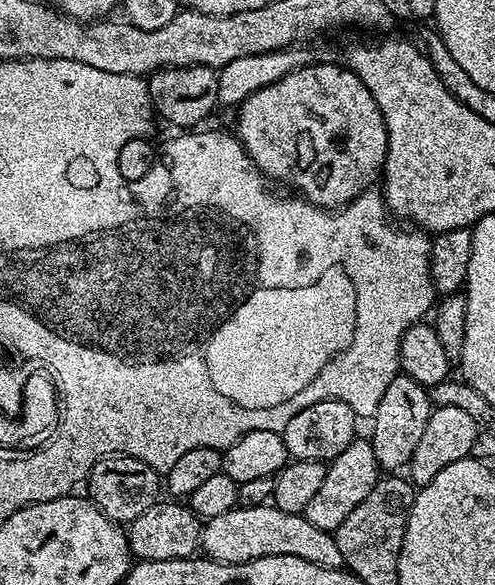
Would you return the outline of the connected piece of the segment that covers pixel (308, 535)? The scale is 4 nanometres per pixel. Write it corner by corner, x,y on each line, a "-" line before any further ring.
271,503
241,508
232,508
226,514
218,514
218,518
210,518
203,525
200,534
200,548
203,555
227,564
245,564
254,558
266,558
266,554
294,554
294,558
306,558
306,562
314,562
314,566
327,568
344,568
342,550
338,550
338,542
333,533
318,530
299,512
278,510

